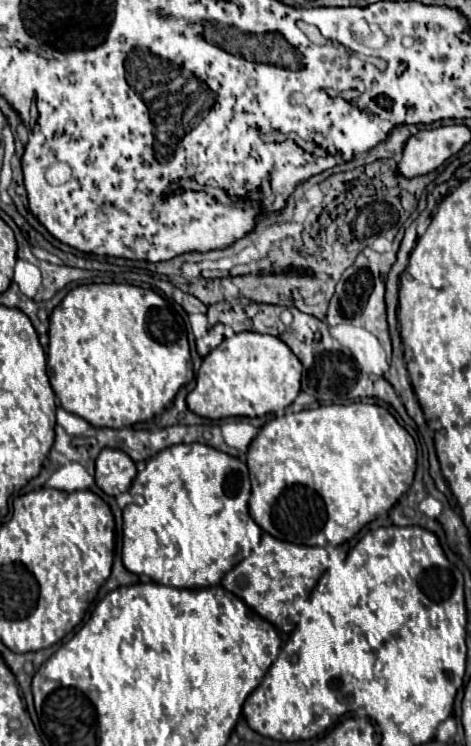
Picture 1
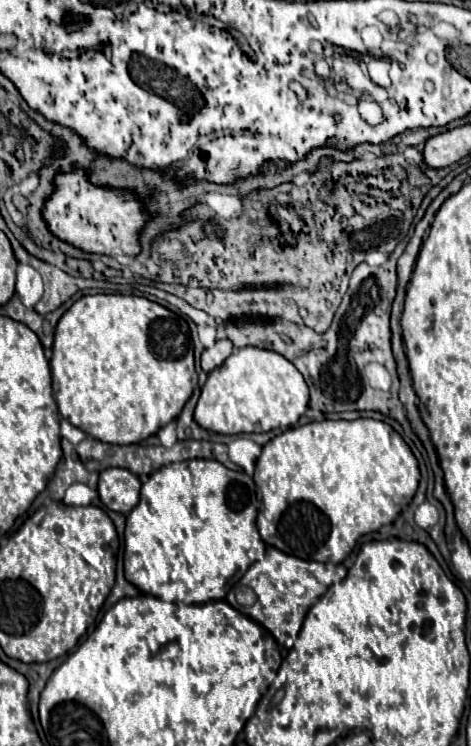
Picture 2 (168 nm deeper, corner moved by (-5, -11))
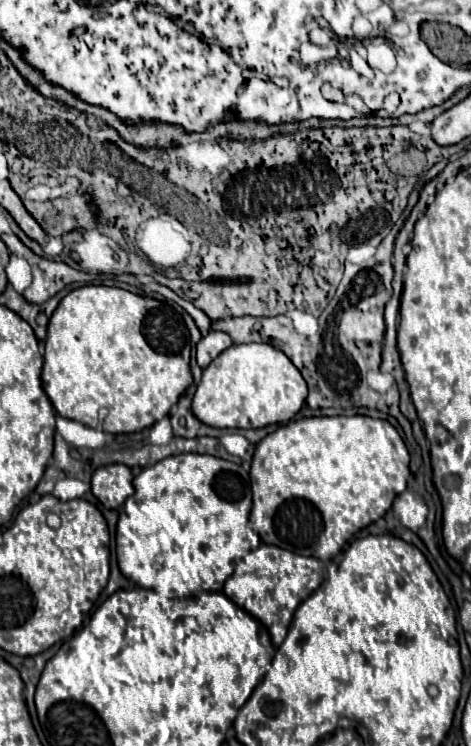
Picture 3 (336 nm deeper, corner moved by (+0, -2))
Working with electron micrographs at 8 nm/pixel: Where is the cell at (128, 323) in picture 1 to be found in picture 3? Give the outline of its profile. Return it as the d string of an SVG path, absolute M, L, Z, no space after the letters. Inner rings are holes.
M82 286L82 288L68 292L50 318L48 336L46 336L44 346L46 346L46 352L44 352L44 368L42 368L42 386L44 386L52 406L56 408L56 412L64 418L82 422L90 428L106 430L110 434L134 434L134 432L140 432L144 428L150 428L154 422L168 416L170 408L178 402L182 392L192 384L192 372L190 372L190 366L188 366L188 362L190 362L190 334L188 334L188 328L186 328L182 316L164 302L158 302L158 300L146 298L146 296L138 296L138 294L132 294L132 292L122 290L122 288Z

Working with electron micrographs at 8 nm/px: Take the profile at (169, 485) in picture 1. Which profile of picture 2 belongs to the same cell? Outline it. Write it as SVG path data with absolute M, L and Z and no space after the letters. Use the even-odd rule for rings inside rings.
M189 459L189 461L181 461L181 463L171 463L159 471L155 471L147 483L143 483L141 487L141 501L137 503L137 507L131 511L131 515L127 517L127 527L125 527L125 579L129 583L133 583L139 591L159 597L163 601L169 603L195 605L209 603L209 601L219 601L225 599L225 595L229 593L229 589L245 575L245 571L258 559L265 557L266 544L261 539L256 527L257 509L259 509L259 501L255 497L255 483L247 473L239 473L239 471L231 471L225 465L221 465L215 459Z

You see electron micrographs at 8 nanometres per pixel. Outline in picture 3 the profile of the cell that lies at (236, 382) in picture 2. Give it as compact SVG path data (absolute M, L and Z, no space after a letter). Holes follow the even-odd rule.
M252 342L252 344L234 344L234 346L226 348L218 358L214 358L214 362L210 362L210 366L204 370L202 382L198 384L196 394L194 394L194 400L192 400L192 412L194 412L194 416L196 416L200 422L204 422L204 424L208 424L208 426L214 426L214 428L264 428L264 426L268 426L268 424L282 424L282 422L288 422L290 418L294 418L296 412L304 406L306 394L308 394L308 390L306 390L306 382L304 382L302 374L298 372L298 368L290 362L290 358L288 358L284 352L276 350L276 348L270 346L270 344L254 344L254 342Z

